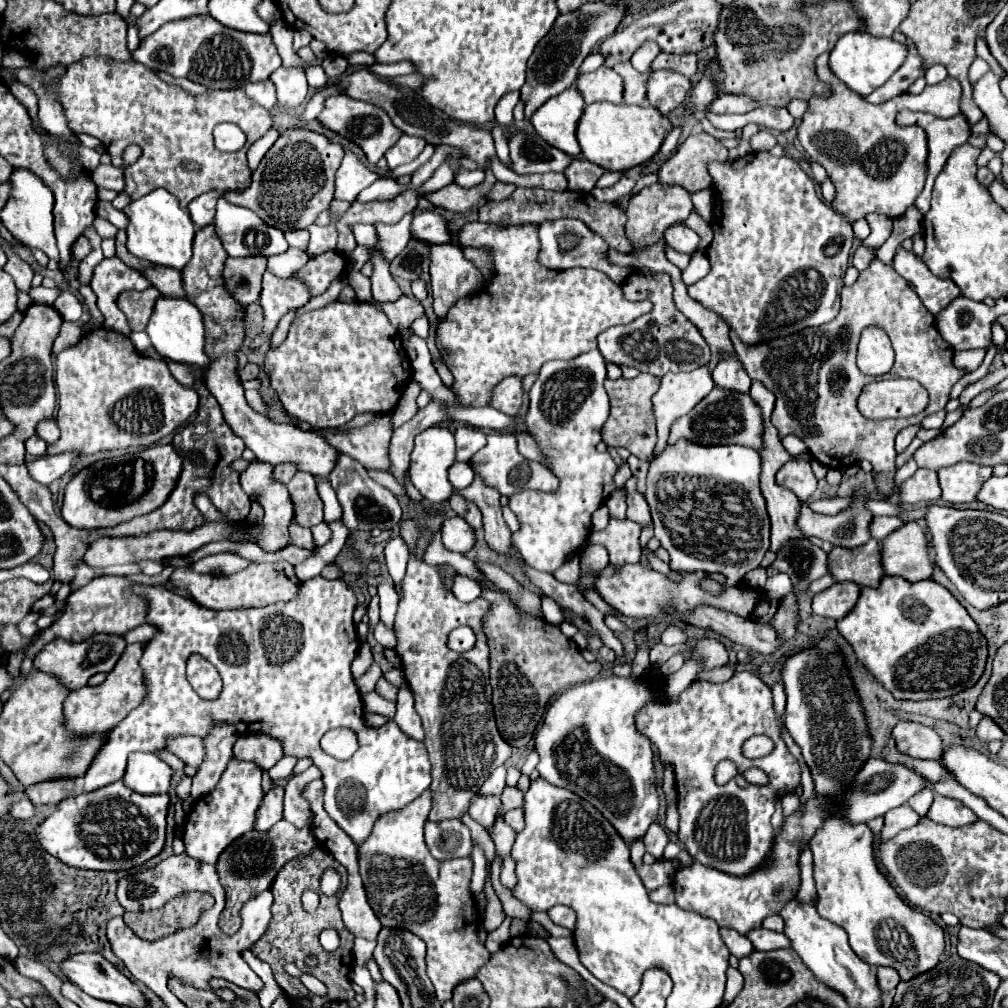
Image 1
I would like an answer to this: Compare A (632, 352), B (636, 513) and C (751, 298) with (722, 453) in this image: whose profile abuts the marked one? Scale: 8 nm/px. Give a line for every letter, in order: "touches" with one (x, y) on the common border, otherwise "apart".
A: apart
B: touches (648, 506)
C: apart

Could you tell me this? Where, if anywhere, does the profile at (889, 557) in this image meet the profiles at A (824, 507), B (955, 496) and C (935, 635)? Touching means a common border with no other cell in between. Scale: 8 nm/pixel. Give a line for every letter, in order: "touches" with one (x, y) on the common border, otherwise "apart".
A: apart
B: apart
C: touches (907, 579)

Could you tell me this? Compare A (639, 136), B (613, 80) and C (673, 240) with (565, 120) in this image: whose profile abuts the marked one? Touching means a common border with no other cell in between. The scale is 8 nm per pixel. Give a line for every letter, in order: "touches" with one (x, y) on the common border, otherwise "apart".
A: touches (576, 131)
B: touches (581, 94)
C: apart

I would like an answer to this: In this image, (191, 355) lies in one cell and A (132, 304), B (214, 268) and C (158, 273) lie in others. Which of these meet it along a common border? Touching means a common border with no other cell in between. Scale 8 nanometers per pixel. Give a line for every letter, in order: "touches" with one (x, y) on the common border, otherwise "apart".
A: touches (152, 312)
B: touches (204, 328)
C: touches (173, 297)

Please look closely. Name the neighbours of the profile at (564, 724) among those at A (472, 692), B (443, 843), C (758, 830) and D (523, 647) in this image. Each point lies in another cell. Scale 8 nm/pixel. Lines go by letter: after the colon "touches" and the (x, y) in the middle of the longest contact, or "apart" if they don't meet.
A: apart
B: apart
C: touches (640, 709)
D: touches (550, 702)

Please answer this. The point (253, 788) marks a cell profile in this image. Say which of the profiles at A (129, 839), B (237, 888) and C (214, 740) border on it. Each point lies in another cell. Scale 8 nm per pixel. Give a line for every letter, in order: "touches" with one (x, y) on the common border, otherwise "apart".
A: apart
B: touches (231, 843)
C: touches (217, 784)

